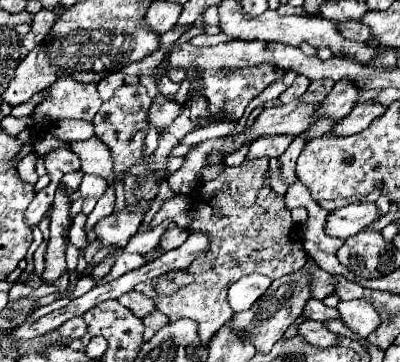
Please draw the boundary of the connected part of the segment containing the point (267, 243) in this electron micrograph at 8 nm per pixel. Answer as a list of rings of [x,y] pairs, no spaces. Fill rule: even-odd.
[[[256,158],[256,160],[244,160],[238,168],[226,168],[224,174],[220,174],[216,180],[206,182],[204,188],[198,188],[192,198],[192,208],[198,212],[198,218],[192,222],[192,230],[202,230],[210,236],[210,250],[206,254],[200,254],[192,264],[190,272],[194,274],[194,284],[180,288],[174,296],[158,296],[154,288],[142,288],[138,284],[134,290],[154,298],[158,310],[170,318],[170,322],[176,322],[180,318],[192,318],[198,322],[198,334],[202,344],[208,344],[210,338],[232,318],[232,308],[226,302],[228,288],[242,276],[260,272],[268,276],[270,280],[278,280],[284,274],[292,274],[294,270],[300,270],[306,262],[306,252],[300,240],[300,228],[292,222],[290,210],[284,208],[284,196],[278,196],[272,188],[266,188],[262,184],[264,172],[268,170],[268,158]]]

